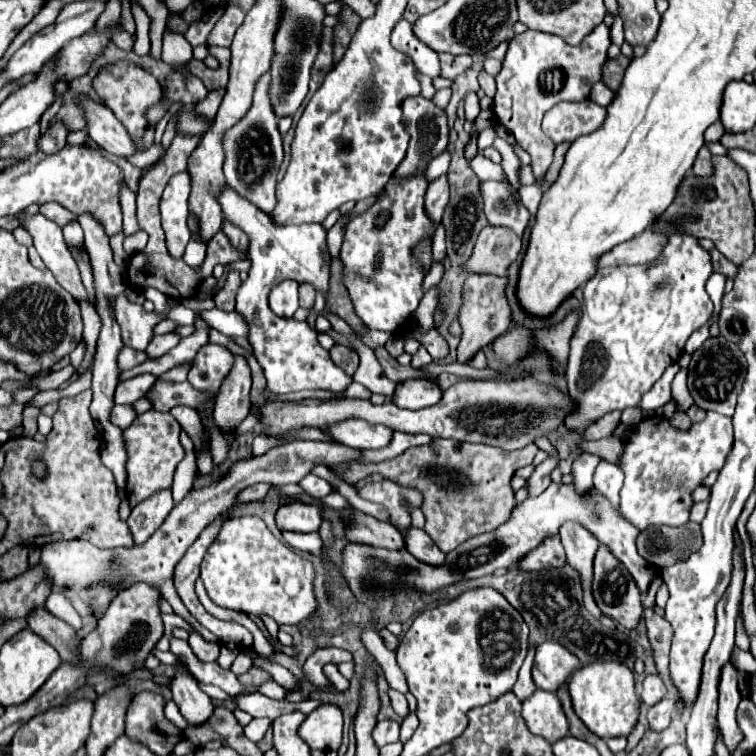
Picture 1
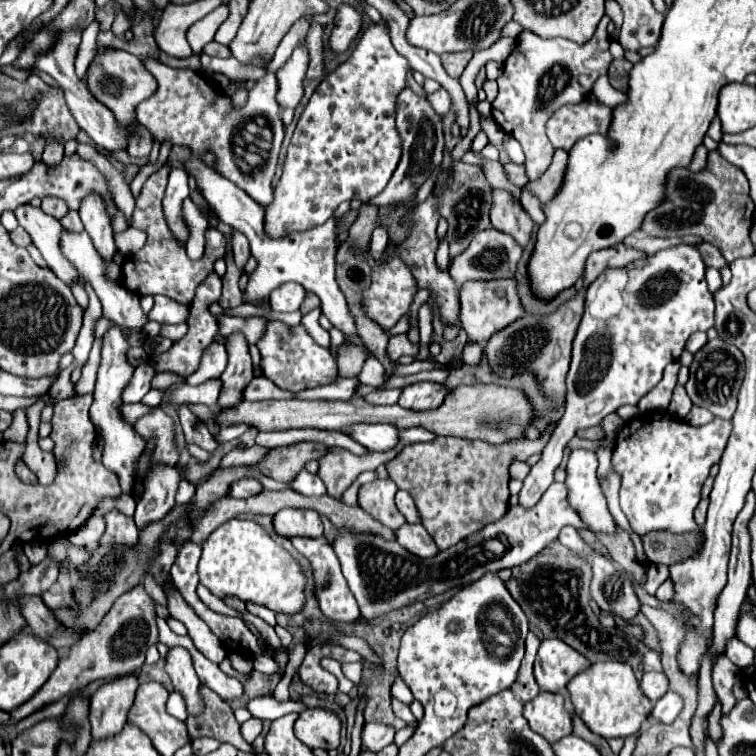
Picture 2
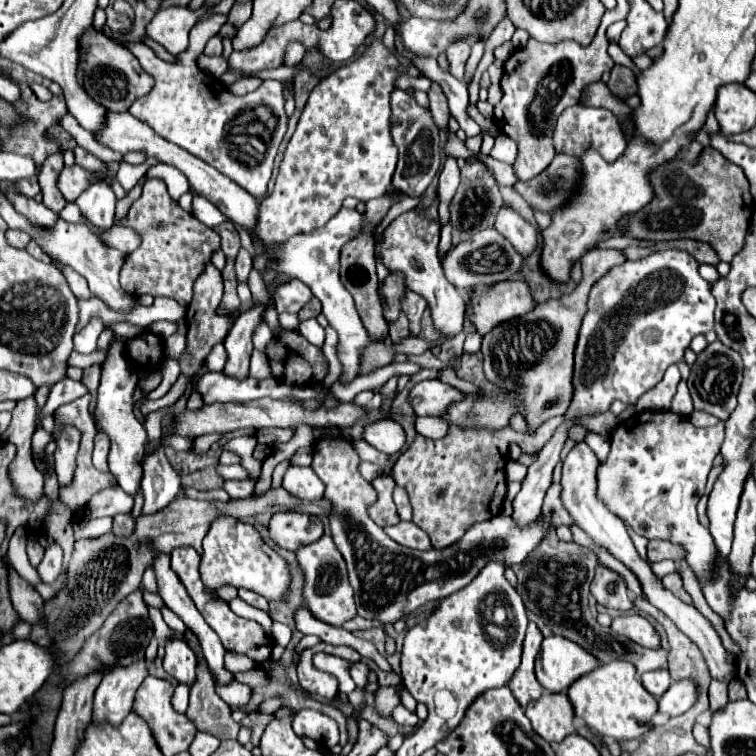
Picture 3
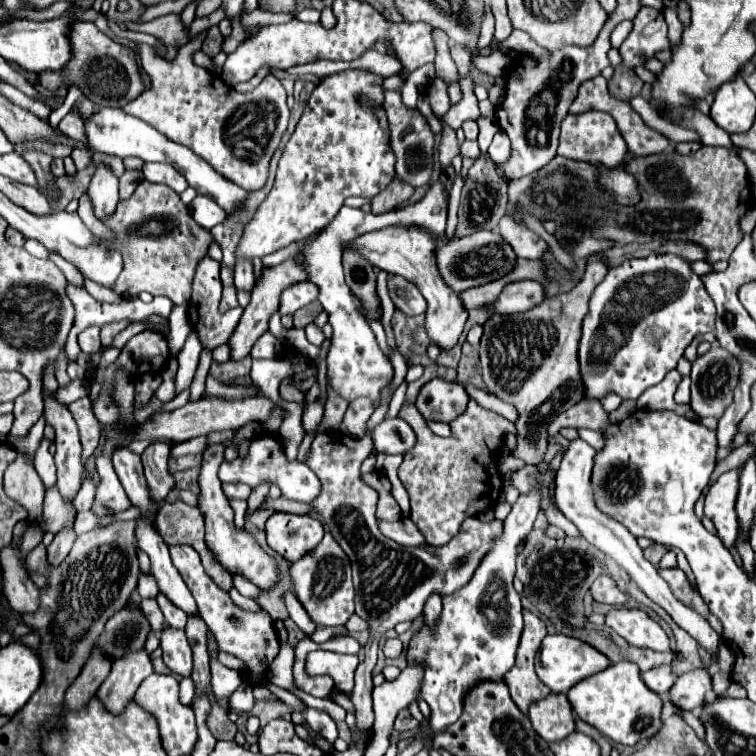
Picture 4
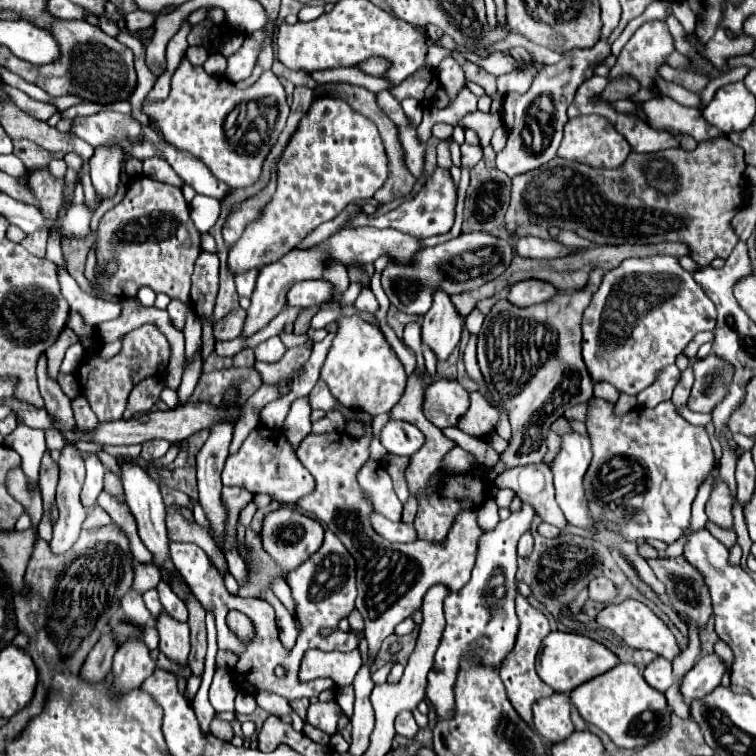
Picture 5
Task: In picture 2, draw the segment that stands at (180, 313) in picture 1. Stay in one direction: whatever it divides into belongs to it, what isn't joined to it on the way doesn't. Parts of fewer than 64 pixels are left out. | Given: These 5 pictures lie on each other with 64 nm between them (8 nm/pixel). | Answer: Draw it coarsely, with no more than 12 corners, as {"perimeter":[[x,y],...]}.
{"perimeter":[[156,294],[148,316],[164,324],[188,322],[188,306]]}

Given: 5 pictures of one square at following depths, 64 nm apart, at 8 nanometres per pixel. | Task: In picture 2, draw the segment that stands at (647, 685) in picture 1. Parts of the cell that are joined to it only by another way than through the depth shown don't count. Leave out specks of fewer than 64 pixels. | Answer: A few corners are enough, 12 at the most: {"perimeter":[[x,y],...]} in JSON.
{"perimeter":[[646,672],[640,688],[650,702],[668,692],[662,672]]}

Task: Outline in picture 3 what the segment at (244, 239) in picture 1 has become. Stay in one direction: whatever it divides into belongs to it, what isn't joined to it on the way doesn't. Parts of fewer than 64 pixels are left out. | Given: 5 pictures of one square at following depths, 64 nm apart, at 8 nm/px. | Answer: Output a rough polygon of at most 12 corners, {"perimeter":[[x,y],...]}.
{"perimeter":[[240,248],[236,256],[238,280],[246,282],[252,270],[252,252]]}

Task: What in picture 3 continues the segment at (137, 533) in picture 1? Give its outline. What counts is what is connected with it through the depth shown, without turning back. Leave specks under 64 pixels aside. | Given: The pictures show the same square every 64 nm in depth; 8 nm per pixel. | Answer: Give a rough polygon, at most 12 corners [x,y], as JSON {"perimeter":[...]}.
{"perimeter":[[164,448],[146,458],[142,516],[164,510],[180,474]]}

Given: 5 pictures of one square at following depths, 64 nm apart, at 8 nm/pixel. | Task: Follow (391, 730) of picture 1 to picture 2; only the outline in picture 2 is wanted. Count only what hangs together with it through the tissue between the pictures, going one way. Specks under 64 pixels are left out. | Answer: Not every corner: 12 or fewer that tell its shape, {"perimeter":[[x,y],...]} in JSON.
{"perimeter":[[370,722],[362,730],[362,748],[380,752],[394,742],[396,728]]}

